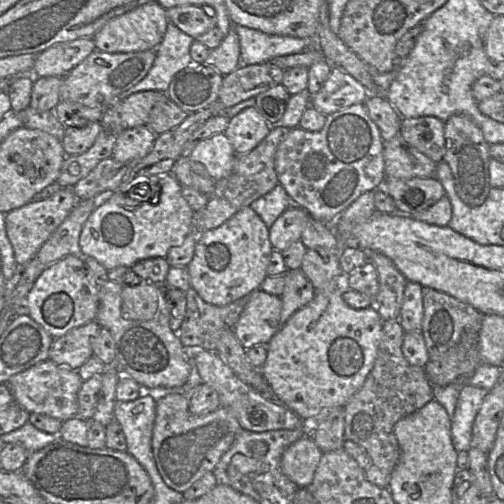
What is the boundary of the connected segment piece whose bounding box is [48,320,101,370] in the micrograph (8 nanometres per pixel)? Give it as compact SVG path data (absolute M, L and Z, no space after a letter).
M93 320L54 338L48 359L57 365L77 370L93 356L91 342L100 328L96 320Z

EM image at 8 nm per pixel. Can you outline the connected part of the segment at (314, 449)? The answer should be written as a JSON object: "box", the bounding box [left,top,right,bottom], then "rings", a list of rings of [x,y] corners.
{"box":[280,434,322,488],"rings":[[[307,434],[283,451],[280,469],[298,488],[307,487],[313,480],[321,456],[322,451]]]}

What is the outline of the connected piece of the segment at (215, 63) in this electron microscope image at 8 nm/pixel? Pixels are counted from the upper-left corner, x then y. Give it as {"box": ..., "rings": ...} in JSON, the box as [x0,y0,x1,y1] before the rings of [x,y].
{"box":[205,26,240,76],"rings":[[[234,26],[224,37],[221,44],[210,51],[205,63],[223,76],[233,72],[240,65],[240,44]]]}

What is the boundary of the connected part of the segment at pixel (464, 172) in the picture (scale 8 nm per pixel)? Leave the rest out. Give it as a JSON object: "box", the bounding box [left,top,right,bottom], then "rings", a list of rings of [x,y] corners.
{"box":[444,114,490,206],"rings":[[[455,114],[444,122],[445,161],[452,171],[459,198],[468,206],[482,205],[490,191],[489,146],[480,127],[467,115]]]}

